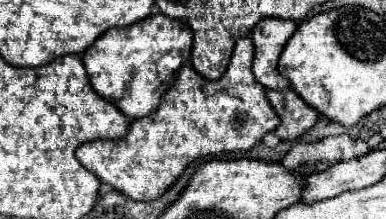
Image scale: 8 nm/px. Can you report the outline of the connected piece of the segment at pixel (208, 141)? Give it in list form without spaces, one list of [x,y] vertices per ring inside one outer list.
[[[239,38],[235,44],[233,58],[227,66],[227,72],[219,80],[205,80],[189,64],[183,66],[175,84],[163,96],[157,112],[153,112],[141,120],[133,120],[131,130],[127,132],[125,138],[93,140],[93,142],[79,146],[75,152],[77,160],[89,172],[93,172],[101,182],[111,184],[113,188],[121,190],[125,196],[129,196],[133,200],[155,200],[157,196],[165,194],[165,190],[169,186],[173,186],[177,182],[177,178],[183,174],[183,170],[197,158],[207,156],[207,154],[219,154],[223,150],[225,152],[235,152],[235,150],[245,152],[245,150],[253,148],[257,142],[263,140],[263,136],[267,132],[273,132],[281,124],[281,118],[275,114],[275,110],[271,108],[271,104],[265,96],[265,88],[255,80],[255,76],[251,72],[253,52],[255,52],[255,48],[253,48],[251,38]]]

